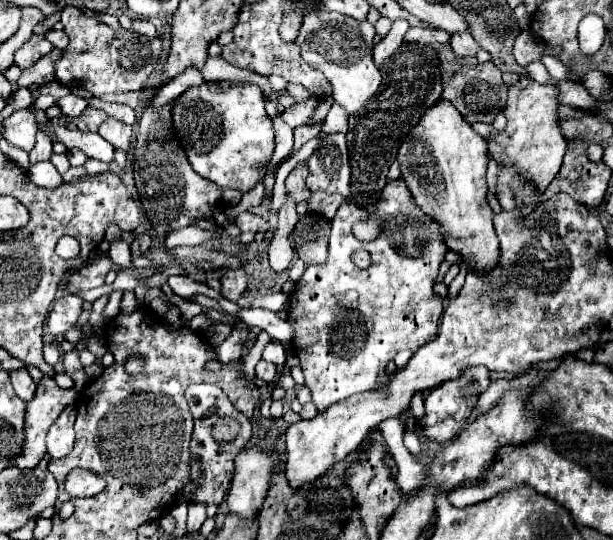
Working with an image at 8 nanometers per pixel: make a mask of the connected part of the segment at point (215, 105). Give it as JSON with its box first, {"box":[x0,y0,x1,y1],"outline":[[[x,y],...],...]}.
{"box":[173,83,273,191],"outline":[[[203,83],[173,103],[173,125],[193,169],[219,187],[251,191],[263,181],[273,155],[273,125],[265,113],[261,89],[253,83]]]}

